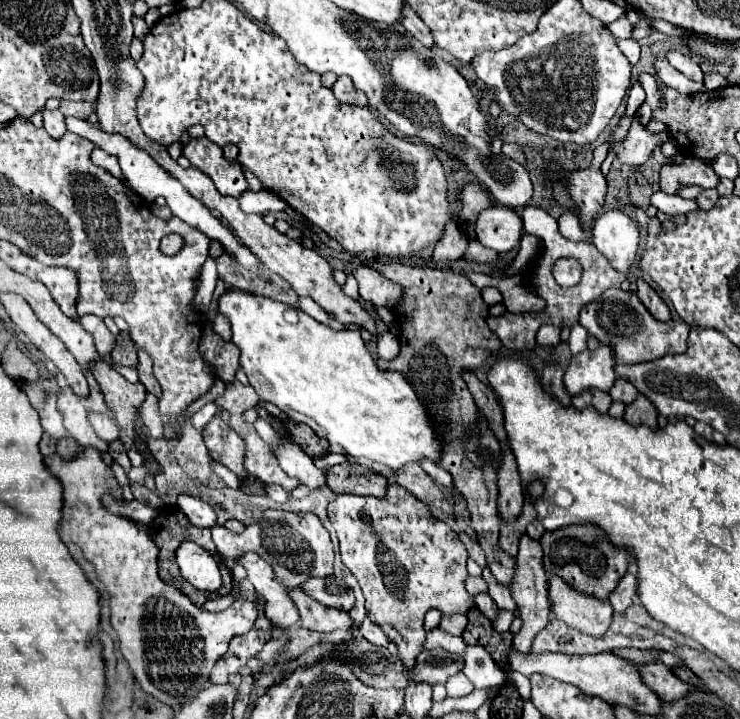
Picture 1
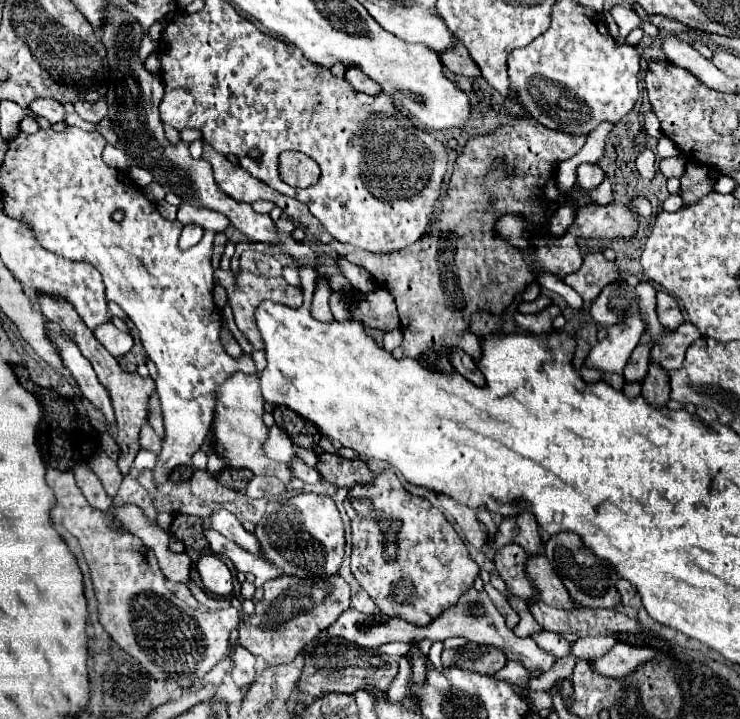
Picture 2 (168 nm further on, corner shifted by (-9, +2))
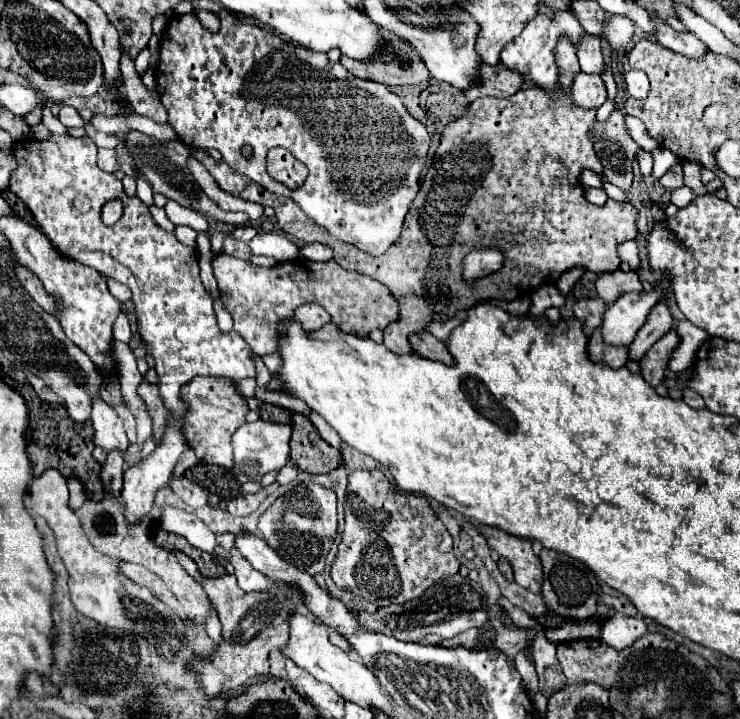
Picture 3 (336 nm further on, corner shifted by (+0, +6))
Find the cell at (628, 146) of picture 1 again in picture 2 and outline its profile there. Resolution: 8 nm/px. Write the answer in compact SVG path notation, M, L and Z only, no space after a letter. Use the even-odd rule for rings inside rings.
M645 149L645 151L637 157L637 169L639 169L641 177L645 177L645 179L653 179L653 177L655 177L655 161L655 153L649 151L649 149Z

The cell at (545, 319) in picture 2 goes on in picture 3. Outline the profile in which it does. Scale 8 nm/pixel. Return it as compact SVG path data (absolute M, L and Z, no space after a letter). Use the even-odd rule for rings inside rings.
M542 283L542 287L536 287L530 295L530 317L542 317L542 313L548 307L562 307L564 305L564 295L558 293L558 289L552 283Z

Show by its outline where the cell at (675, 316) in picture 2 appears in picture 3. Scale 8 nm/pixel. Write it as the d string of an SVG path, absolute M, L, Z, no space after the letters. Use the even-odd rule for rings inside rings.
M658 301L656 307L650 311L646 323L634 337L632 345L628 347L628 357L634 361L640 361L648 353L648 349L670 329L672 329L672 315L670 315L668 307L664 305L664 301Z

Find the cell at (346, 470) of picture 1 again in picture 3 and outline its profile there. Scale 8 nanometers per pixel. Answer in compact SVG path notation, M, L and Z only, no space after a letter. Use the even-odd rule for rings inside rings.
M292 415L292 441L290 459L300 471L312 475L324 475L342 465L342 455L338 449L330 447L316 431L316 427L304 415Z

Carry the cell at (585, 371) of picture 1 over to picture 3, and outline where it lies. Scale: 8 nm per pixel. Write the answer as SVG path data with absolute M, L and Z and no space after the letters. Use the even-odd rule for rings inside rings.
M662 291L628 293L610 303L602 321L602 339L606 345L628 347L644 325L650 309L662 299Z

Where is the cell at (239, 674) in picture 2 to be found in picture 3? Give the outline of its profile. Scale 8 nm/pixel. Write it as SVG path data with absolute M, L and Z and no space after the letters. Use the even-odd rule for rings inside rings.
M212 613L212 617L208 619L208 623L206 623L206 633L208 633L208 637L212 639L214 645L216 645L216 643L222 643L222 627L220 627L220 621L218 621L216 613Z

